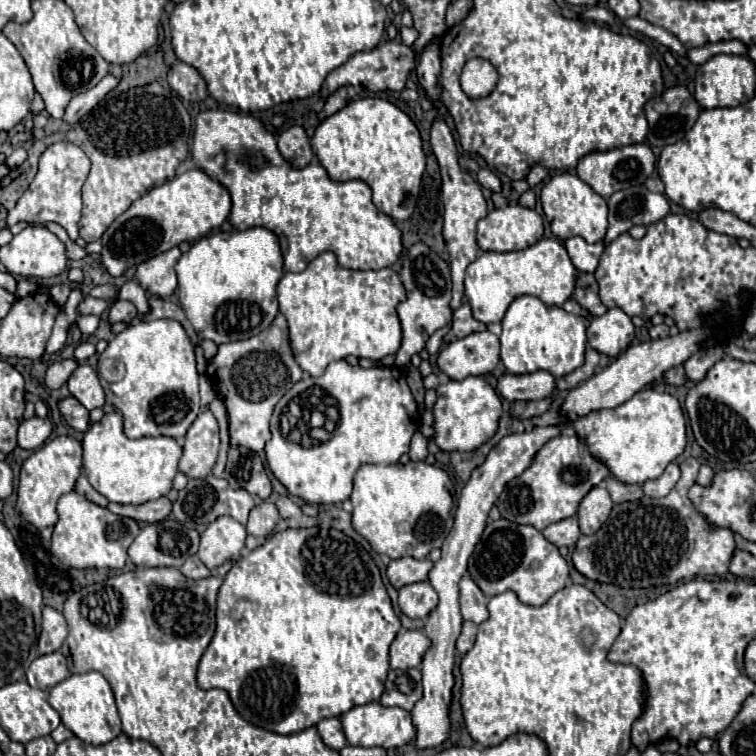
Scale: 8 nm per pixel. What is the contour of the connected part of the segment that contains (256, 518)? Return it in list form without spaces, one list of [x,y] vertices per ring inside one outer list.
[[[258,501],[256,507],[250,511],[246,529],[254,537],[268,537],[278,521],[280,521],[280,513],[276,505],[272,501]]]

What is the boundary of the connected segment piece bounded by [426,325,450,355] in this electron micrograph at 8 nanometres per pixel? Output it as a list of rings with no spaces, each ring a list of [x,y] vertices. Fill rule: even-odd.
[[[450,325],[444,327],[444,329],[438,329],[438,331],[428,339],[428,343],[426,343],[426,351],[428,351],[430,355],[438,353],[438,349],[440,349],[440,345],[442,345],[442,337],[446,335],[446,331],[450,331]]]

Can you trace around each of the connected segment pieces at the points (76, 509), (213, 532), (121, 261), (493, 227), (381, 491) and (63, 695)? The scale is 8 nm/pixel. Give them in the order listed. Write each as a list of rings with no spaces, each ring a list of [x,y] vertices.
[[[70,491],[58,501],[58,523],[52,535],[52,555],[56,555],[64,565],[76,569],[122,569],[126,563],[126,549],[138,535],[140,527],[134,519],[114,515],[84,495]]]
[[[218,517],[202,533],[198,557],[208,569],[216,569],[226,561],[236,561],[244,549],[244,541],[244,525],[230,517]]]
[[[190,169],[176,179],[150,189],[106,229],[102,235],[102,263],[110,275],[122,275],[130,263],[138,265],[182,241],[196,241],[212,229],[218,229],[228,219],[230,209],[232,199],[228,189],[206,171]]]
[[[522,205],[494,209],[478,223],[478,245],[482,251],[520,251],[540,241],[542,235],[542,217]]]
[[[410,461],[406,465],[392,463],[392,465],[362,465],[354,475],[354,491],[350,501],[354,505],[352,511],[352,525],[354,529],[370,541],[372,549],[380,555],[388,555],[390,559],[414,557],[424,559],[436,547],[442,547],[446,535],[452,529],[452,493],[448,491],[452,485],[448,473],[436,465],[428,465],[426,461]]]
[[[82,673],[82,675],[70,675],[62,683],[58,683],[50,691],[50,705],[60,713],[62,725],[66,725],[78,739],[90,743],[90,745],[104,745],[116,739],[122,733],[120,715],[116,709],[114,693],[110,683],[98,673]]]

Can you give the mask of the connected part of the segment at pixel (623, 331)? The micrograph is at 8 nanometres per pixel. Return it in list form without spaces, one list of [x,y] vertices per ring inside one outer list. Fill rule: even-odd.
[[[614,307],[608,309],[602,317],[594,317],[586,329],[588,343],[608,357],[618,357],[636,337],[630,317]]]

